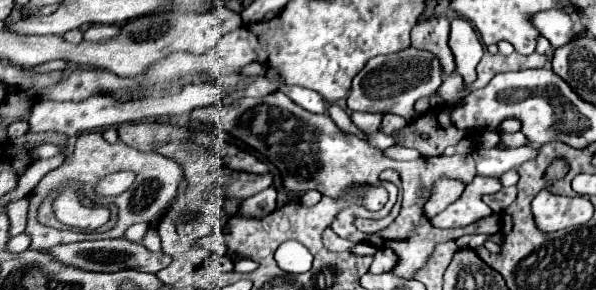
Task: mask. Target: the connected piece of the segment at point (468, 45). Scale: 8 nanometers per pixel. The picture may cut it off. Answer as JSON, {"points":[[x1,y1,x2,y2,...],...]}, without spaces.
{"points":[[455,17,451,21,449,47,455,55,455,73,463,77,465,87,471,85,477,77,475,67,483,57,483,45,477,37,477,31,473,31,473,27,461,17]]}

